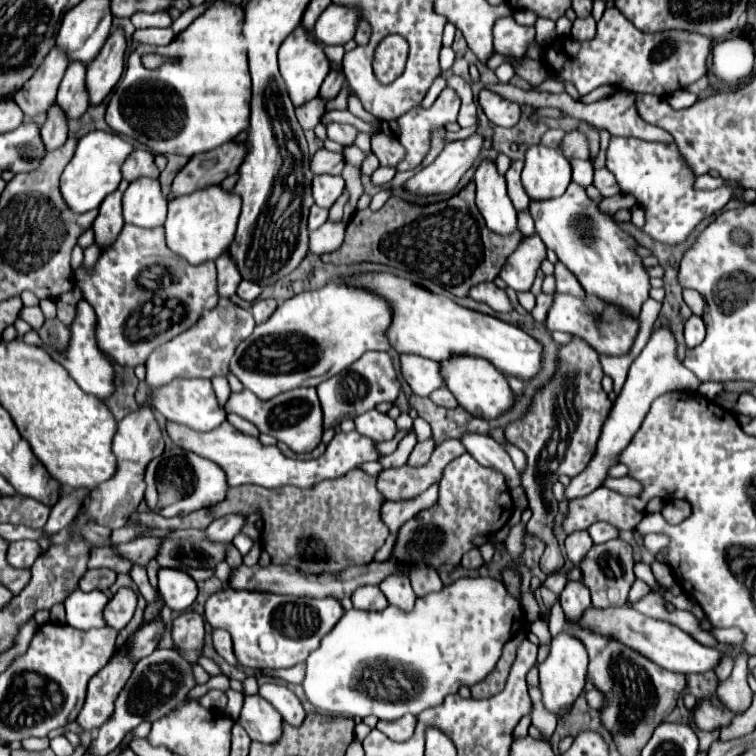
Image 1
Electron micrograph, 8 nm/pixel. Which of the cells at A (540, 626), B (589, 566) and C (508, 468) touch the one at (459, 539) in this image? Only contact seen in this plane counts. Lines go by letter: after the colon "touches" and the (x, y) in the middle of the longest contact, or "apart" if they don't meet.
A: apart
B: apart
C: touches (490, 467)

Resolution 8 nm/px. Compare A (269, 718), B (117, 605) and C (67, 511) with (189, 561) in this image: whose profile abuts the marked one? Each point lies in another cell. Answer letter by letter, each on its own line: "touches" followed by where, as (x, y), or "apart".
A: apart
B: apart
C: apart

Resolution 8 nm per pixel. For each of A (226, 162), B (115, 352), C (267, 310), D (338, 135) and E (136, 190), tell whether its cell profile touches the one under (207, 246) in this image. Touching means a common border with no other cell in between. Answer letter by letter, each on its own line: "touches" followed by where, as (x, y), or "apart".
A: touches (193, 191)
B: touches (178, 256)
C: apart
D: apart
E: touches (166, 213)

